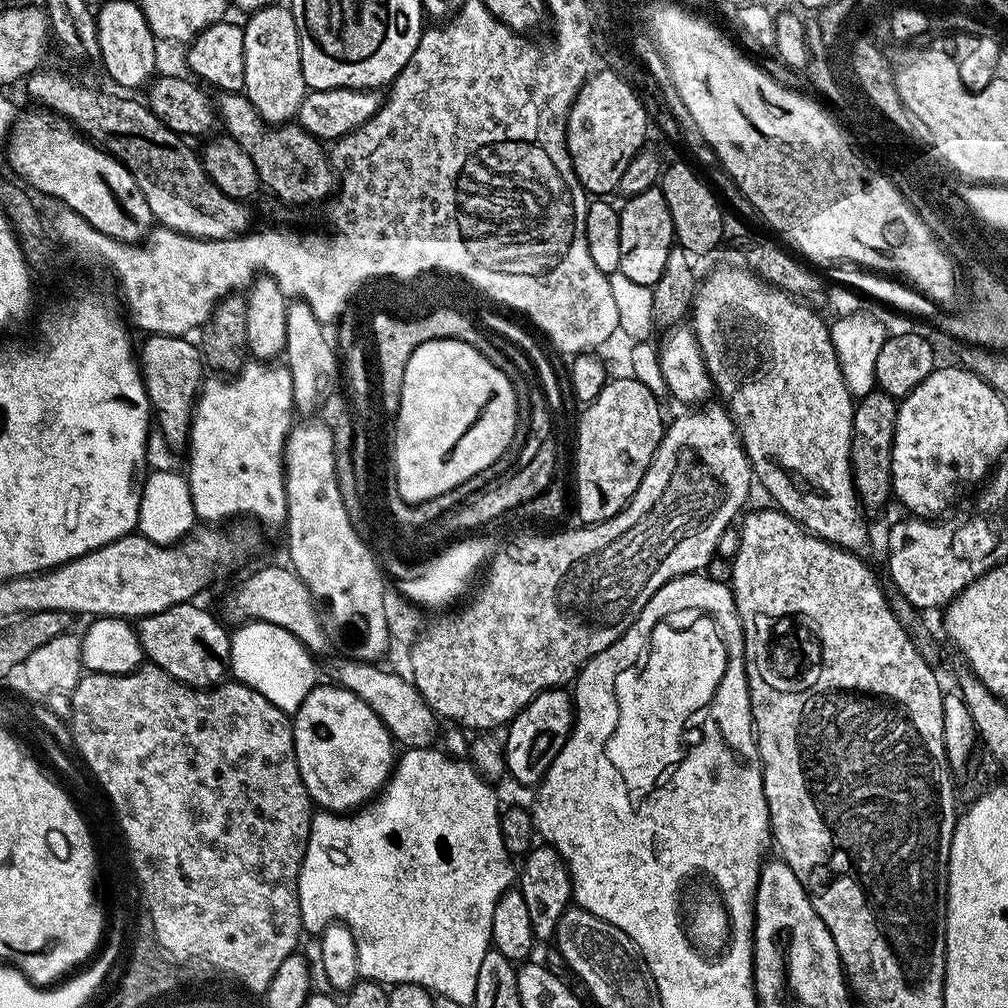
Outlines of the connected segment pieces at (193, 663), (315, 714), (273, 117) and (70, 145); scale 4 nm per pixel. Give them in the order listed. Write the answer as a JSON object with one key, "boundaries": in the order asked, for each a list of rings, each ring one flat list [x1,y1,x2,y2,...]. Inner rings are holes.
{"boundaries":[[[196,602,175,604,158,614,141,616,138,631,144,655,155,667,169,672,183,684,206,690,219,685,229,671,231,635,206,609,198,605]],[[317,686,310,694,306,694,302,706,294,713,292,733,298,770,302,774,302,782,306,782,308,797,312,799,313,805,326,812,347,814,375,800,388,783,388,777,392,774,394,761,398,756,397,749,392,749,394,739,378,714,367,702,337,686]],[[273,2,269,8,259,8,243,21,244,37,244,95,258,110,258,114,268,124,286,124,296,120,296,111,302,106,302,98,306,91,304,75,302,74,302,54,298,46,298,26,294,26,294,18,289,9]],[[21,111,8,133,8,164,29,189,53,196,63,207,74,210,110,238,139,244,154,227,146,197,135,178,111,153,85,138,63,116,53,111]]]}

